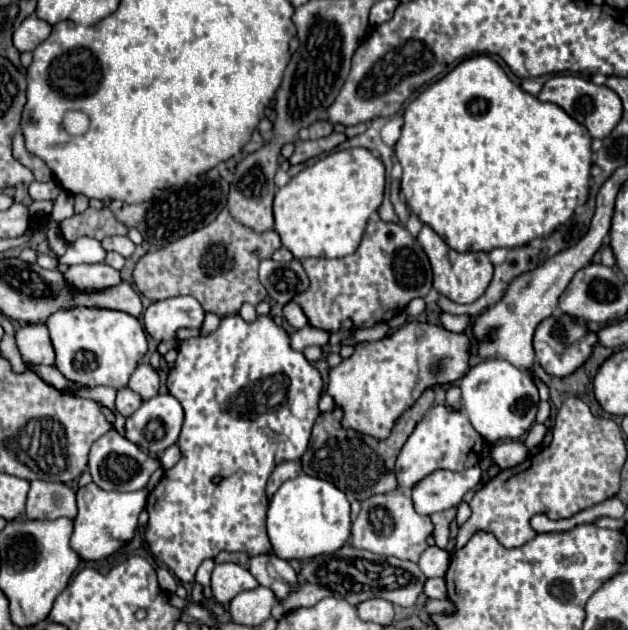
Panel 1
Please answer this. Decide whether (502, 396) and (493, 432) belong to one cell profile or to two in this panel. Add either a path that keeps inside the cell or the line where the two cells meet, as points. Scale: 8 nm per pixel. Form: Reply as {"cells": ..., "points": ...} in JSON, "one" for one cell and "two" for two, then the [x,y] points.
{"cells":"one","points":[[499,414]]}

